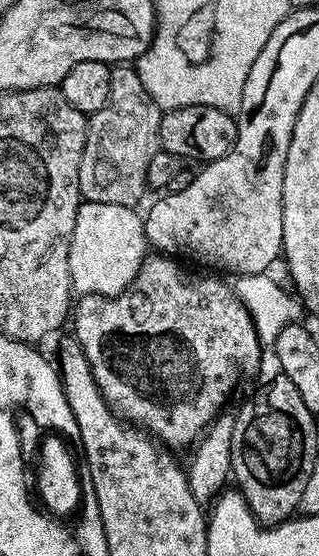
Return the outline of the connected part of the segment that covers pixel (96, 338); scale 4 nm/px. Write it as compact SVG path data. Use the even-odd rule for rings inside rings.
M172 255L145 256L138 275L128 285L127 289L122 290L117 297L103 297L93 293L81 296L75 302L74 316L71 318L71 321L73 320L72 325L76 328L74 340L82 347L82 351L90 363L90 371L94 375L96 385L100 389L101 395L107 399L112 412L125 422L143 429L145 433L155 438L161 446L172 451L184 448L187 450L189 447L195 446L196 442L204 436L205 429L217 417L221 416L223 409L220 408L227 403L228 396L231 395L232 388L235 387L240 373L248 373L251 369L259 367L260 352L262 352L260 337L256 334L256 324L252 322L252 317L248 314L248 308L236 296L233 286L229 282L227 285L226 282L219 281L216 277L207 277L204 273L187 273L176 261L179 260Z

